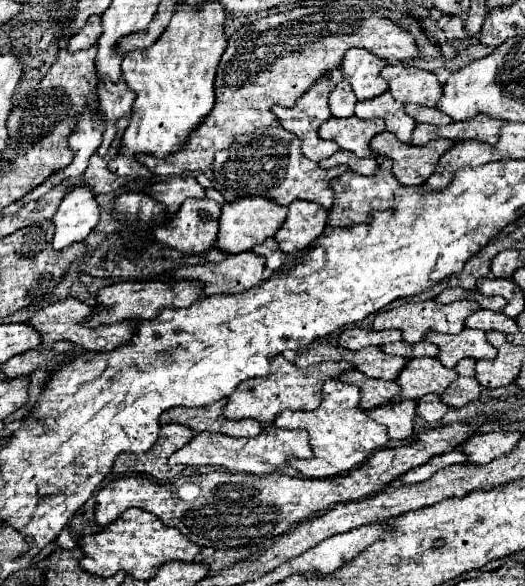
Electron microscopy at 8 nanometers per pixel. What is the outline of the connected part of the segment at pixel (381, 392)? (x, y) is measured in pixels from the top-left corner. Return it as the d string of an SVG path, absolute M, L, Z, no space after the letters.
M358 369L344 373L340 377L340 381L360 387L360 391L362 391L360 407L366 411L374 409L374 407L390 405L394 401L394 397L398 397L398 393L400 393L400 385L396 385L394 381L380 381L380 379L364 377L364 373L360 373Z

